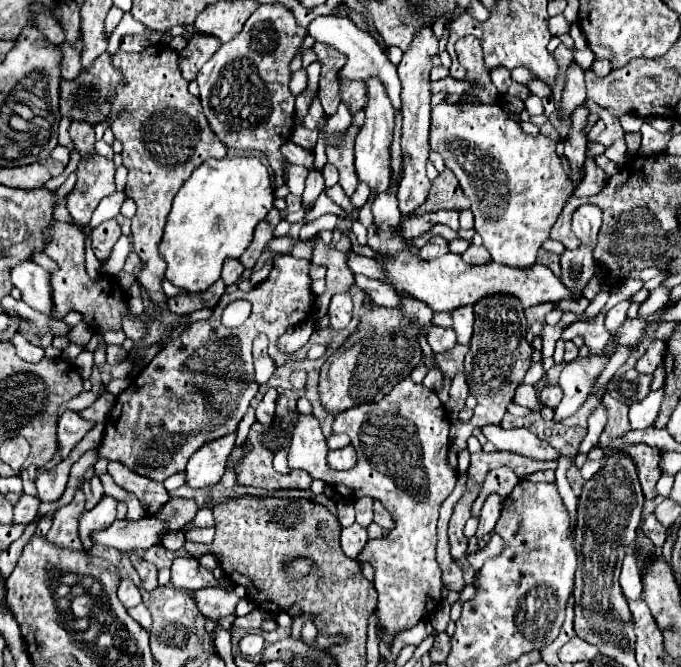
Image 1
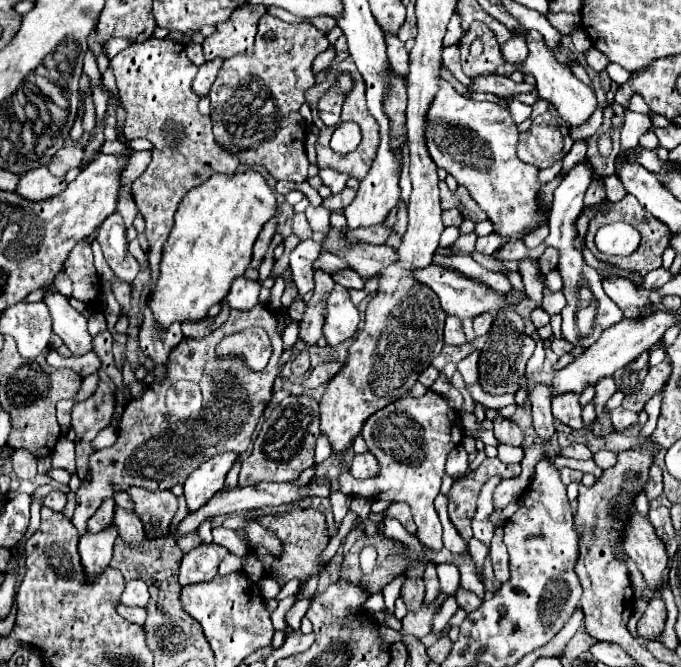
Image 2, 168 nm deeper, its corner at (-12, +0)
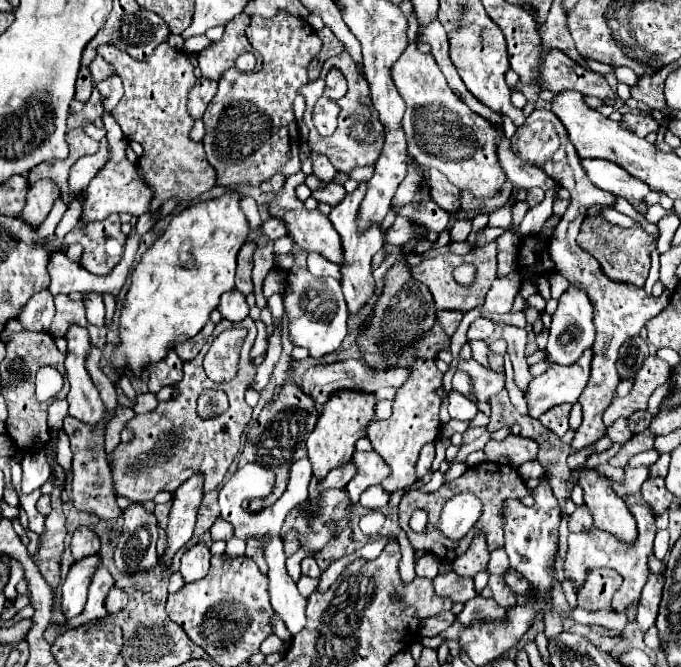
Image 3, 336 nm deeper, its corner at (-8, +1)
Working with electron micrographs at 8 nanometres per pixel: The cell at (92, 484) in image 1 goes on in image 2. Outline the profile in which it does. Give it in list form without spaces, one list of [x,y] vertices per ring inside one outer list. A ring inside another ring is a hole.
[[[108,498],[102,502],[102,506],[96,510],[96,514],[88,520],[88,532],[100,532],[112,524],[114,514],[114,500]]]

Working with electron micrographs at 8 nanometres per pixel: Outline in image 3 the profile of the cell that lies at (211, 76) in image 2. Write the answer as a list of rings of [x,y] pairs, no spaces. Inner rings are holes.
[[[200,77],[196,81],[196,85],[190,89],[190,95],[188,95],[188,111],[190,111],[190,115],[194,119],[200,119],[204,115],[206,105],[216,95],[216,87],[218,87],[216,81],[210,81],[206,77]]]

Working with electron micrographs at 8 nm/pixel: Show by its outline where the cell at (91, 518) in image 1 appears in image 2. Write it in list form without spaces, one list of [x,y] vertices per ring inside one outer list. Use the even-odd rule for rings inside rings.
[[[108,526],[106,530],[102,530],[98,534],[86,532],[84,536],[80,536],[80,544],[78,544],[80,562],[82,562],[84,574],[90,582],[96,580],[110,566],[112,546],[114,546],[116,536],[118,536],[116,526]]]

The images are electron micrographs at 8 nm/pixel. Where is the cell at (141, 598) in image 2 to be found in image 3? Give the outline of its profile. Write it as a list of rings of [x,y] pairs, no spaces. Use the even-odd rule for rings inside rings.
[[[114,587],[110,593],[108,593],[108,599],[106,599],[106,607],[108,607],[108,613],[116,613],[120,609],[124,609],[124,605],[128,603],[128,593],[120,587]]]

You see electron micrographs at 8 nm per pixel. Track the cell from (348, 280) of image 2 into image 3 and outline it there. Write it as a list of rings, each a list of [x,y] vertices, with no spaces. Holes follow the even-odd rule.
[[[308,253],[308,271],[316,277],[334,277],[340,281],[340,267],[336,267],[336,263],[328,263],[322,255]]]

